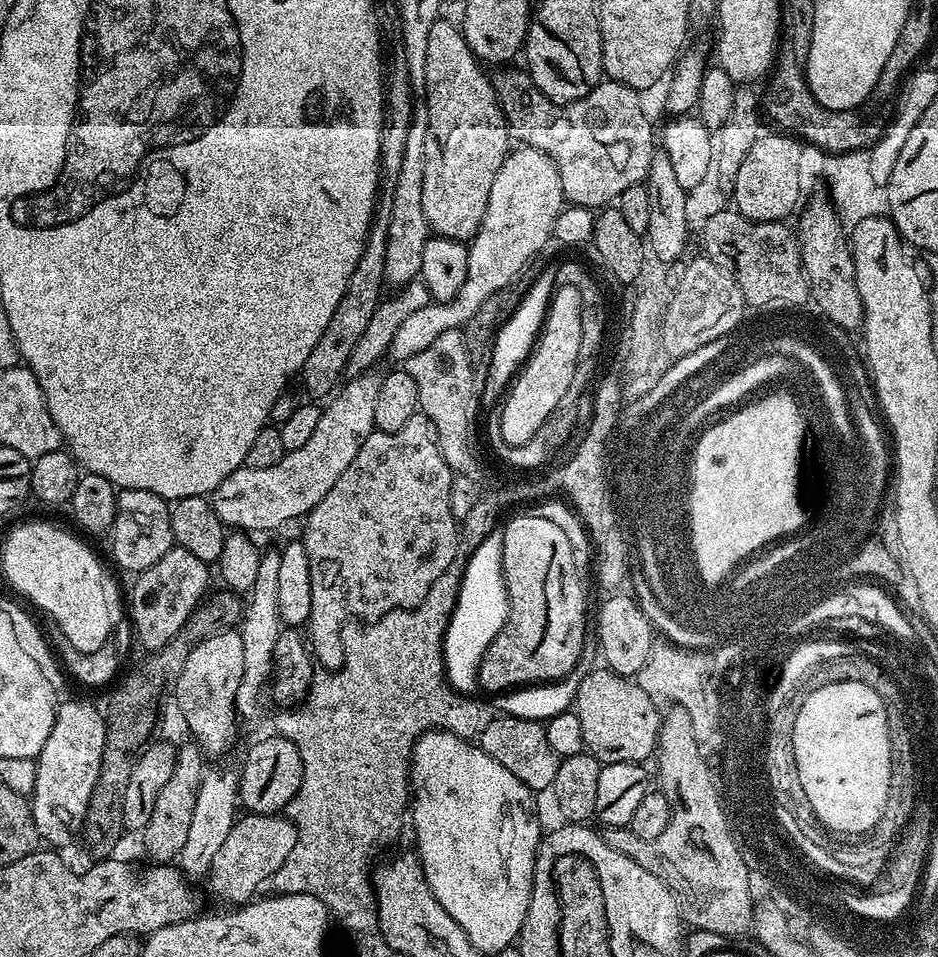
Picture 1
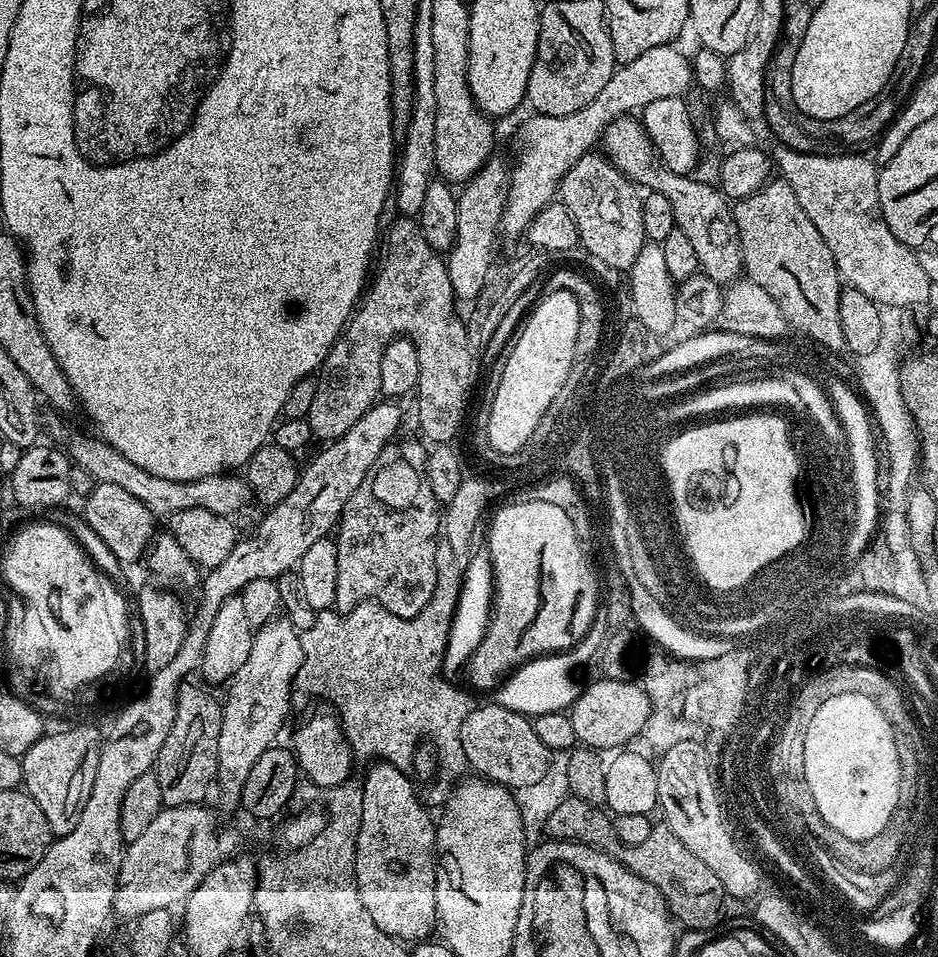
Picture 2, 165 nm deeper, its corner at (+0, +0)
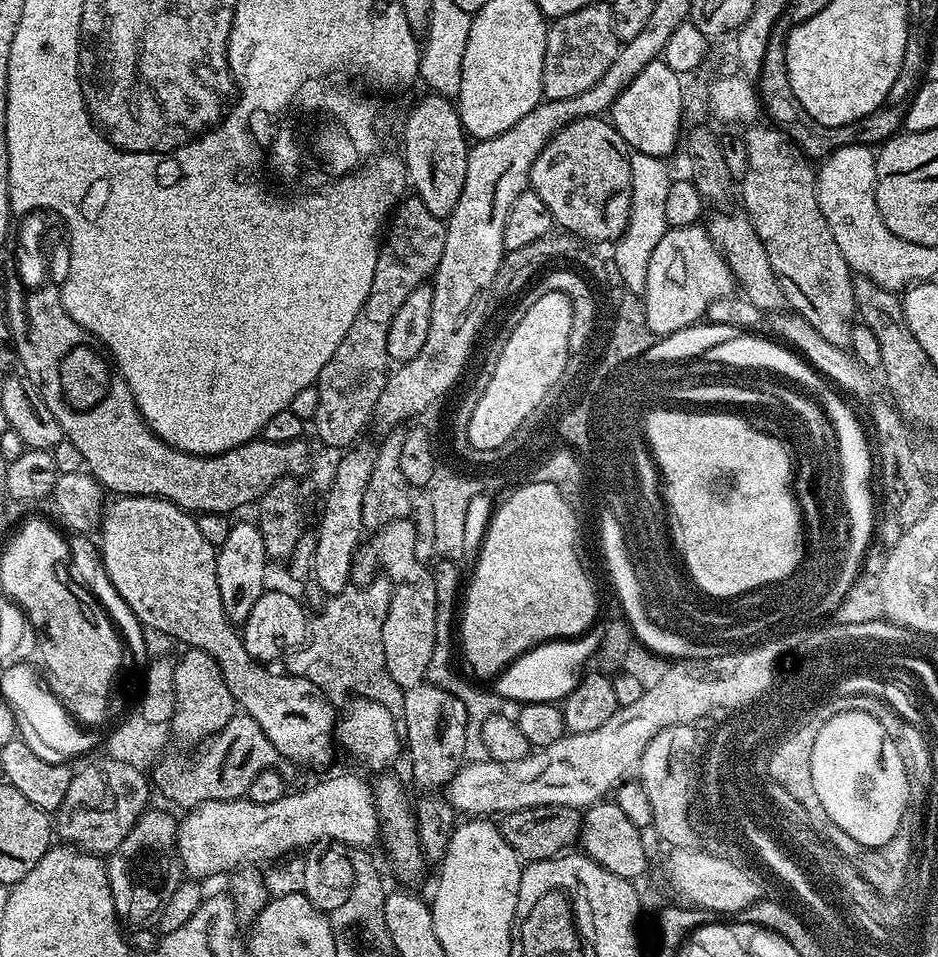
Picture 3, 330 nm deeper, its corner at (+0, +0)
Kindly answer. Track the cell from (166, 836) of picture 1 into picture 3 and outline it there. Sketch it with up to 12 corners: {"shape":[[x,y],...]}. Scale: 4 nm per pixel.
{"shape":[[210,654],[174,664],[170,732],[199,745],[237,715]]}

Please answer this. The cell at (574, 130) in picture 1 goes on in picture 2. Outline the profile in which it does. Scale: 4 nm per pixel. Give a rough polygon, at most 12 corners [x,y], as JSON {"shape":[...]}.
{"shape":[[620,116],[602,152],[663,194],[699,271],[721,286],[744,263],[730,201],[715,183],[658,162],[643,123]]}

